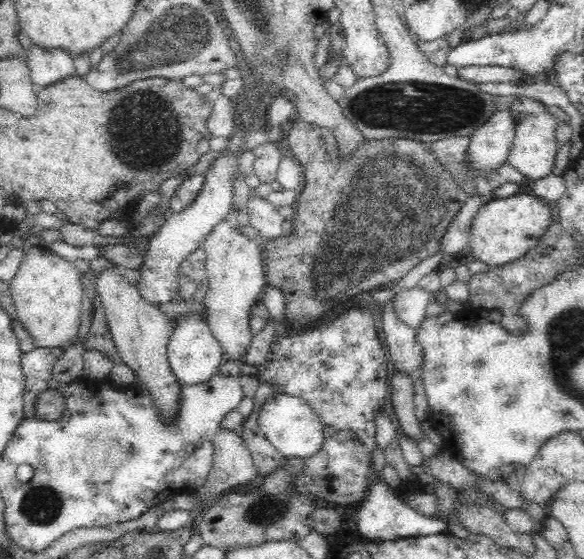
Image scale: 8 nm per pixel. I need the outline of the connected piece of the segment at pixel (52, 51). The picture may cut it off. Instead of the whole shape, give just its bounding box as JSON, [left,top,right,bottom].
[16,27,76,87]

